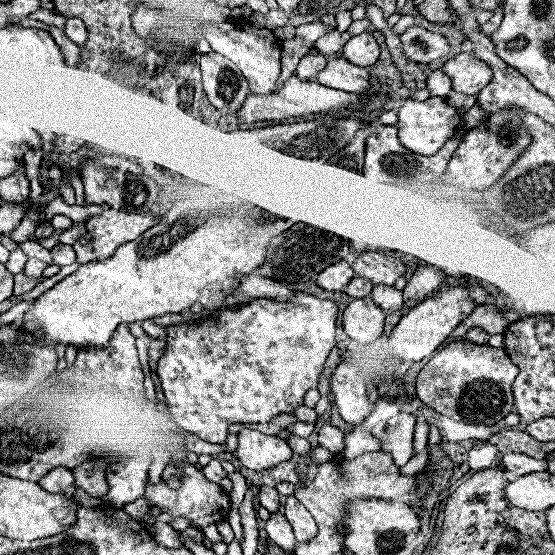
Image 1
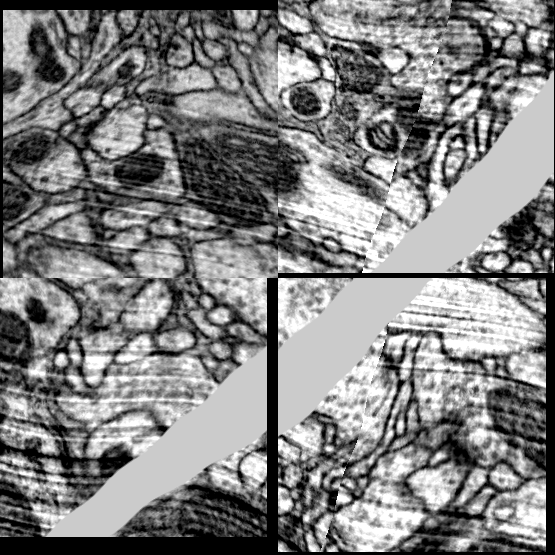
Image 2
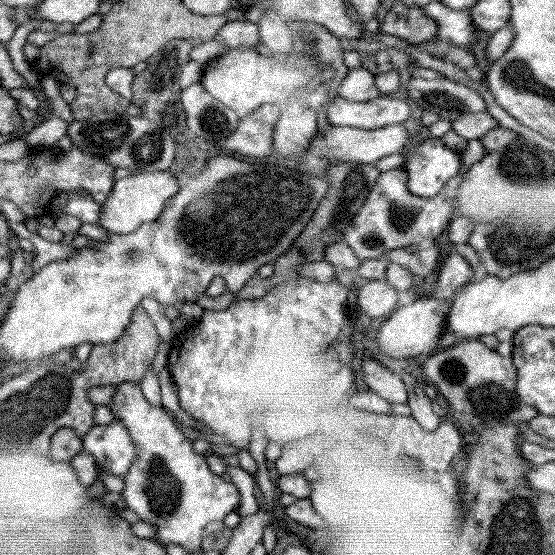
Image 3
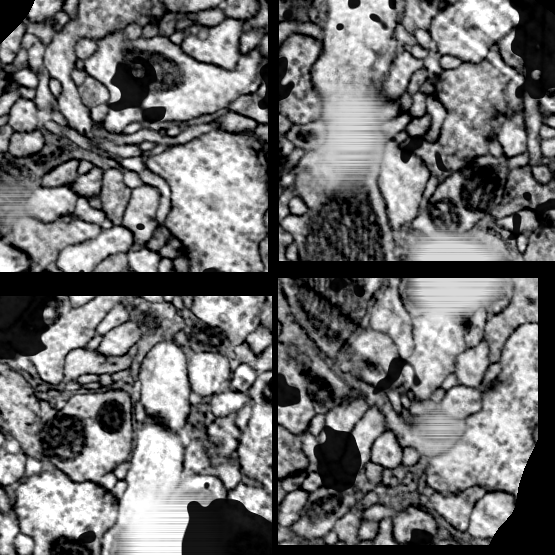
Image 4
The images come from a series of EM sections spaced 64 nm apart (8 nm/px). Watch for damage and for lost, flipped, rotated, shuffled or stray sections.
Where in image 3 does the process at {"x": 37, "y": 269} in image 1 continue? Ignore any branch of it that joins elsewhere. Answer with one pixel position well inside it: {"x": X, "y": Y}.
{"x": 50, "y": 234}

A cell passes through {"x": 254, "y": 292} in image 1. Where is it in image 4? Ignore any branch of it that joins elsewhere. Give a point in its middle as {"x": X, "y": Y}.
{"x": 259, "y": 338}

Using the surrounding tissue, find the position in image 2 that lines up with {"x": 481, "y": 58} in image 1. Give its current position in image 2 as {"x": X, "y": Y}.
{"x": 80, "y": 85}

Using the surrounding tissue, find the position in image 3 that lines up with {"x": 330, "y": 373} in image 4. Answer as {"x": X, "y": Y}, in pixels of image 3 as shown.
{"x": 335, "y": 179}

